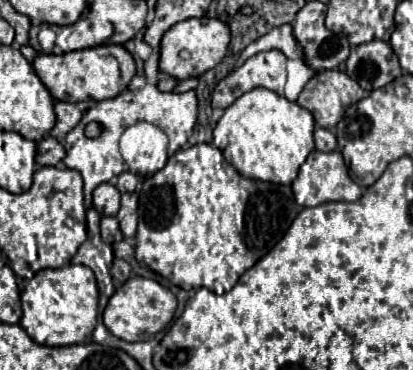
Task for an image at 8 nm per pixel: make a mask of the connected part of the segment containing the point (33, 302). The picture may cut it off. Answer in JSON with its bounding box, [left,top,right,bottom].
[21,265,97,345]

